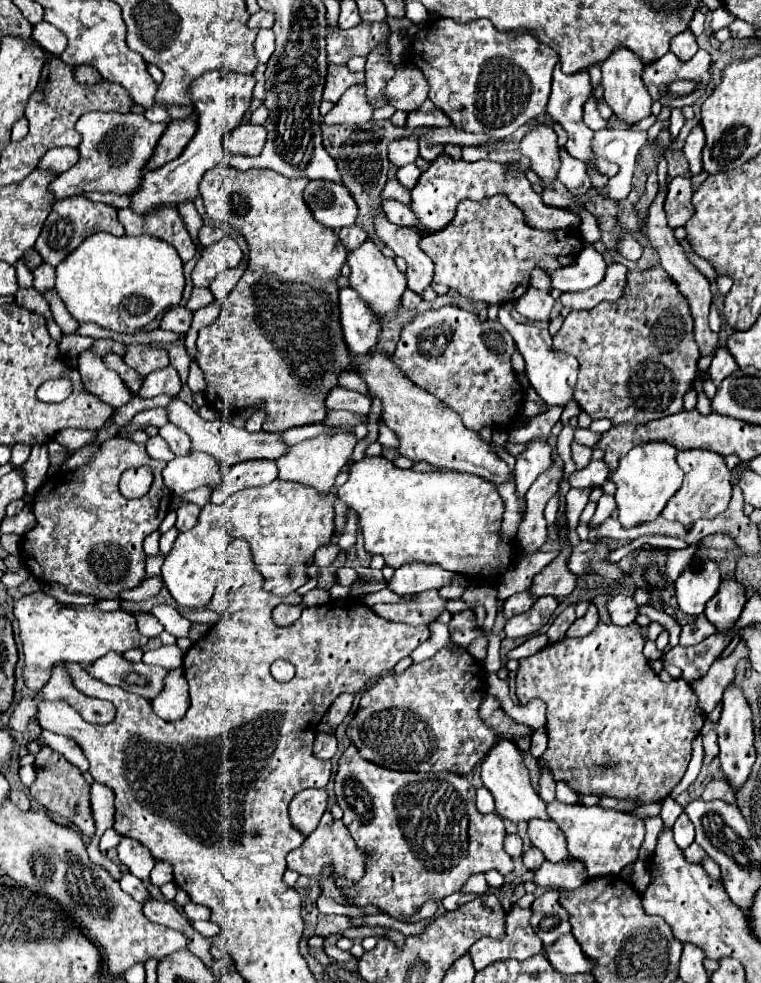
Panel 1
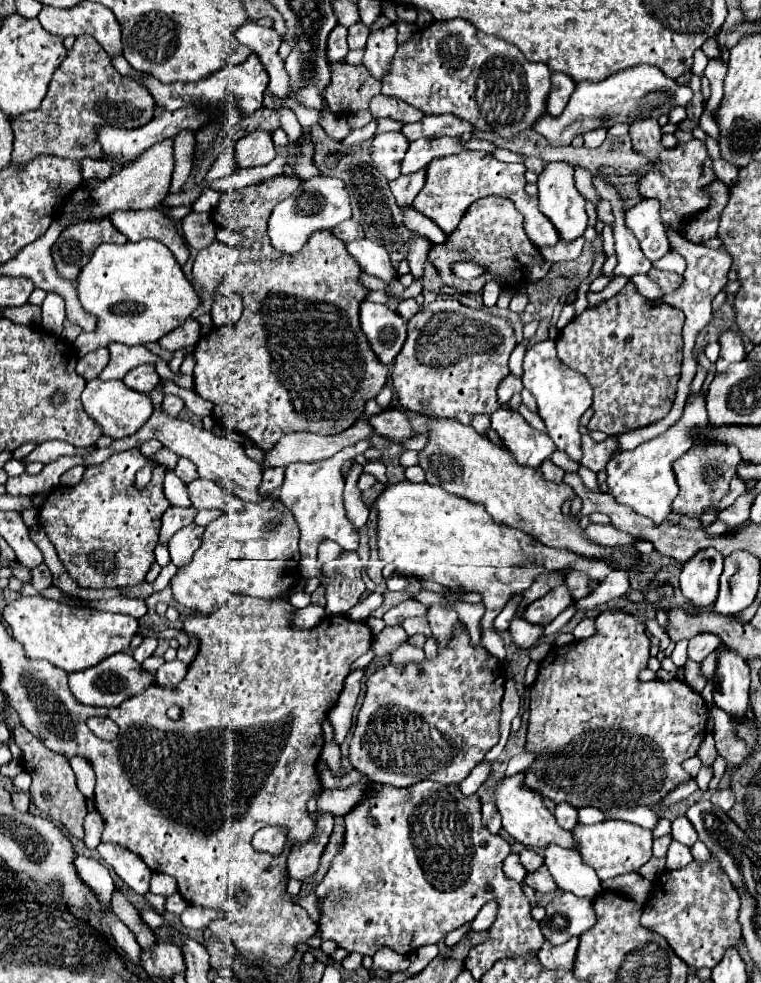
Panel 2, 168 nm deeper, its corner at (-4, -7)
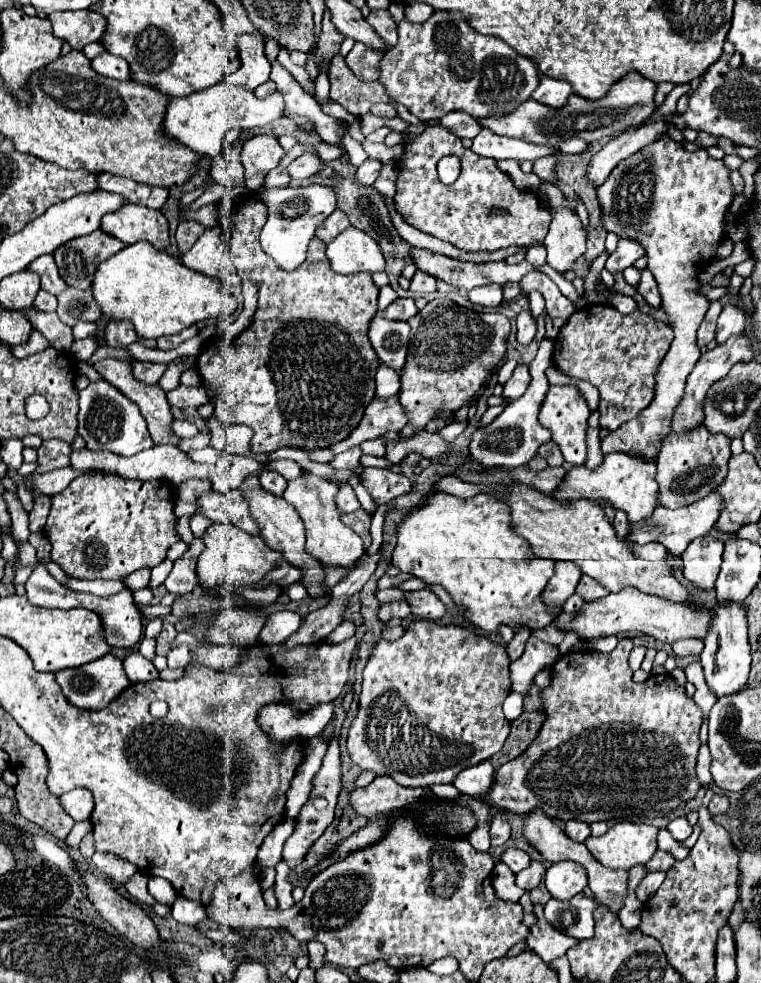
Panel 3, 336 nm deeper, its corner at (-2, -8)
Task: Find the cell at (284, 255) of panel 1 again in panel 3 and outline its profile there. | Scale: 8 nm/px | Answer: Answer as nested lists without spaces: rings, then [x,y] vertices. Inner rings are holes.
[[[245,196],[237,206],[235,206],[235,214],[231,216],[231,222],[233,222],[233,230],[231,230],[231,260],[237,268],[237,274],[241,278],[249,278],[253,280],[257,286],[259,286],[259,306],[257,306],[257,312],[255,312],[255,318],[253,318],[253,324],[237,338],[233,340],[231,344],[225,344],[225,342],[207,342],[203,346],[203,352],[199,354],[197,358],[197,372],[201,374],[203,378],[203,384],[205,386],[213,386],[213,388],[219,388],[219,396],[215,398],[215,414],[221,418],[221,422],[225,426],[229,424],[245,424],[249,428],[253,428],[253,440],[251,440],[251,450],[255,454],[271,454],[279,448],[285,448],[285,446],[299,446],[307,452],[313,452],[317,448],[329,448],[341,440],[345,440],[349,436],[349,432],[361,422],[363,418],[363,412],[367,408],[367,404],[373,400],[375,396],[375,370],[379,366],[377,362],[377,354],[367,338],[367,332],[369,332],[369,322],[371,318],[377,314],[377,296],[379,296],[379,288],[375,286],[375,282],[371,280],[371,274],[369,272],[357,272],[353,276],[341,276],[341,274],[335,274],[329,266],[329,260],[325,256],[325,242],[321,242],[319,238],[313,238],[309,242],[309,250],[307,250],[307,260],[295,268],[293,272],[285,272],[277,266],[277,262],[273,262],[273,258],[269,258],[263,250],[261,250],[261,242],[259,242],[259,234],[261,234],[261,226],[265,224],[265,218],[267,218],[267,208],[253,196]]]

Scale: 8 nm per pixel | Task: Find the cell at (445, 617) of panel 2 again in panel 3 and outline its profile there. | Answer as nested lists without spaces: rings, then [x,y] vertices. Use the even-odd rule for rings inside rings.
[[[431,590],[407,592],[405,600],[409,602],[411,612],[413,612],[415,618],[421,618],[421,620],[439,620],[439,618],[445,616],[443,602]]]

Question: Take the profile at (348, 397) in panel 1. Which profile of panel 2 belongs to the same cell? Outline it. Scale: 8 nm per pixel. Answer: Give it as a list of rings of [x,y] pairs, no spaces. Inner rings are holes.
[[[385,409],[375,417],[367,417],[367,423],[375,429],[375,433],[389,437],[391,441],[403,441],[413,435],[407,417],[399,409]]]

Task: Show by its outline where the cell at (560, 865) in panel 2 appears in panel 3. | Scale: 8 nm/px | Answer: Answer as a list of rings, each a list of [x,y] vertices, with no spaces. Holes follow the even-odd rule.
[[[557,862],[551,864],[545,872],[545,888],[557,900],[569,900],[575,894],[583,892],[587,886],[585,868],[575,862]]]

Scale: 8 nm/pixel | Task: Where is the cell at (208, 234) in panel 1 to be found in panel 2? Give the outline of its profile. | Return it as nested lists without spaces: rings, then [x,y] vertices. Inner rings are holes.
[[[191,211],[183,219],[183,233],[193,249],[203,249],[217,239],[217,225],[211,219],[211,213]]]

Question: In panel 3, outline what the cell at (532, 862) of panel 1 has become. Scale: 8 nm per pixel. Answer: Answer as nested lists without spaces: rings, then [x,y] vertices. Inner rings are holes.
[[[507,848],[507,850],[503,852],[503,856],[501,856],[501,862],[503,862],[503,864],[507,864],[513,872],[517,872],[517,870],[527,868],[527,866],[529,866],[529,862],[531,862],[531,858],[529,858],[529,854],[527,854],[527,852],[523,852],[523,850]]]

